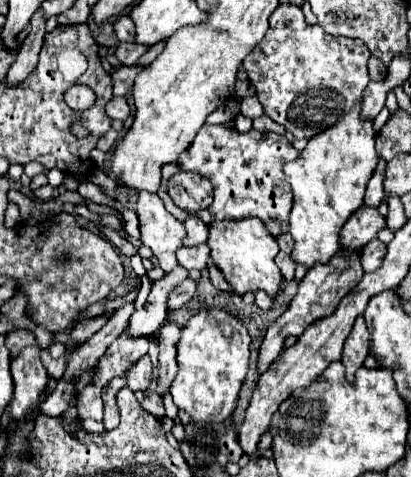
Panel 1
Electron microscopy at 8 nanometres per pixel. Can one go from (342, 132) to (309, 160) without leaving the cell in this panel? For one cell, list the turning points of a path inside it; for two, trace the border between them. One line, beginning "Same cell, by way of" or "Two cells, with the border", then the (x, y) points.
Same cell, by way of (326, 163)

